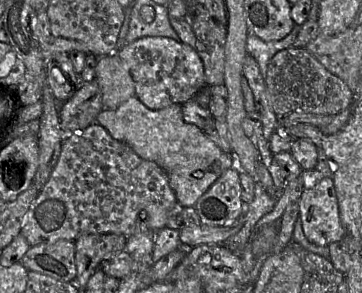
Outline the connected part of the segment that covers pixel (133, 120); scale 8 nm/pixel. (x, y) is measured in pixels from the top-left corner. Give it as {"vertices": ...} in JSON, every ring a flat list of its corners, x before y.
{"vertices":[[133,96,117,109,103,109,98,114,96,122,104,127,112,138,128,145,139,157,152,161,161,167,167,173,169,185,176,195,177,202,183,208,194,207,197,200,226,170,236,166,236,159,232,153,223,152,206,136,203,130,184,121,179,104,151,110,136,96]]}

